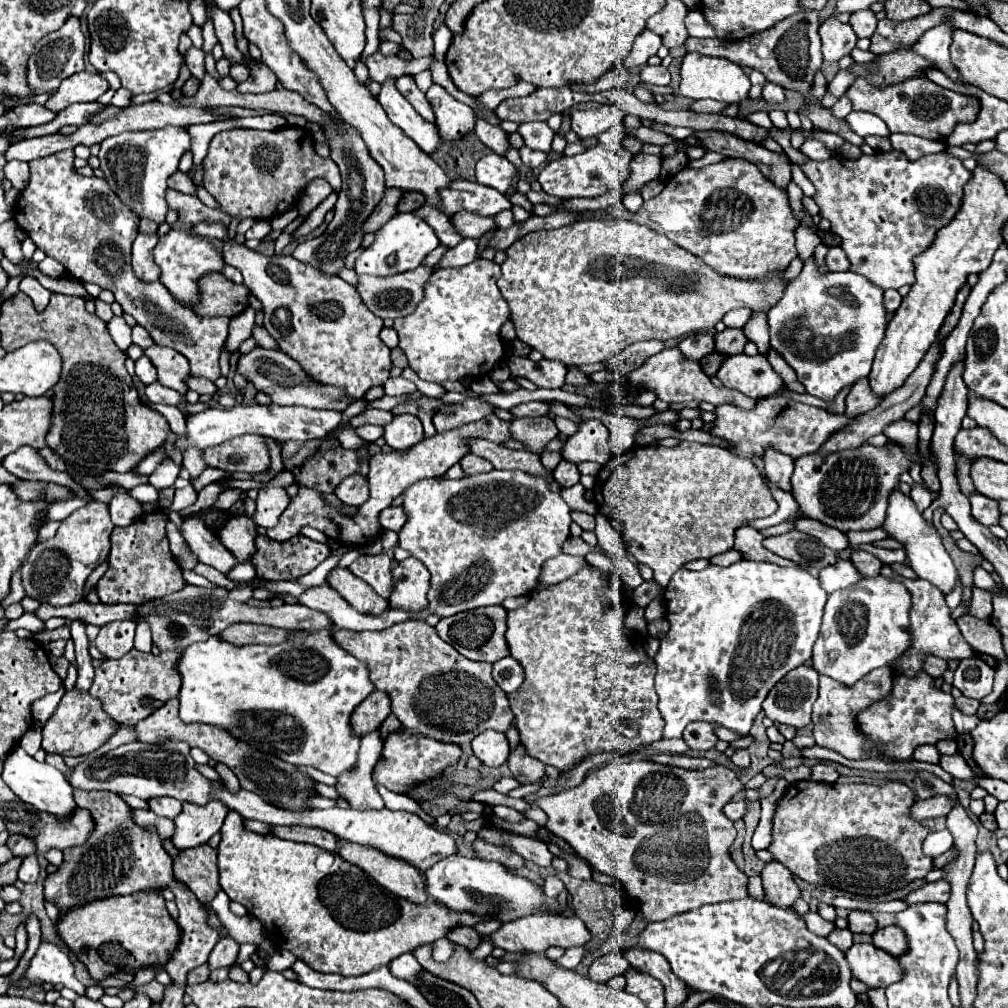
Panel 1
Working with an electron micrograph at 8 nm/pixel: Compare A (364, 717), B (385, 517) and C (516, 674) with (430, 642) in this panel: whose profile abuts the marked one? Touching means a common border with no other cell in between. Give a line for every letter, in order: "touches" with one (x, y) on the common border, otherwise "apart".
A: touches (387, 696)
B: apart
C: touches (496, 682)

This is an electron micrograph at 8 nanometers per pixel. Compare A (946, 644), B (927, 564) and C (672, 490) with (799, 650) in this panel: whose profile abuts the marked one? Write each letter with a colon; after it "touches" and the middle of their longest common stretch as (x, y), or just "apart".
A: apart
B: apart
C: touches (671, 577)

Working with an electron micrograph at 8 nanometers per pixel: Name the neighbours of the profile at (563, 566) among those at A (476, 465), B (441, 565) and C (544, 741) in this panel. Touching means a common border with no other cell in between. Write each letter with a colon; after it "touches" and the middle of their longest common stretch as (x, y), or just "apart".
A: apart
B: touches (544, 565)
C: touches (570, 576)

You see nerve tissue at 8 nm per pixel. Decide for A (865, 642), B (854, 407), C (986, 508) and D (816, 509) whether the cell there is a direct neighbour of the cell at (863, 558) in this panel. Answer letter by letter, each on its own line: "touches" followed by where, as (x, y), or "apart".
A: touches (871, 578)
B: apart
C: apart
D: apart

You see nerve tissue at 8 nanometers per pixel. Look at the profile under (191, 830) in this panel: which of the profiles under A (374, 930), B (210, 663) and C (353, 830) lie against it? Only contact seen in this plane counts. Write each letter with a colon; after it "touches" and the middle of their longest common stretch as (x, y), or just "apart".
A: touches (224, 820)
B: apart
C: touches (222, 801)

